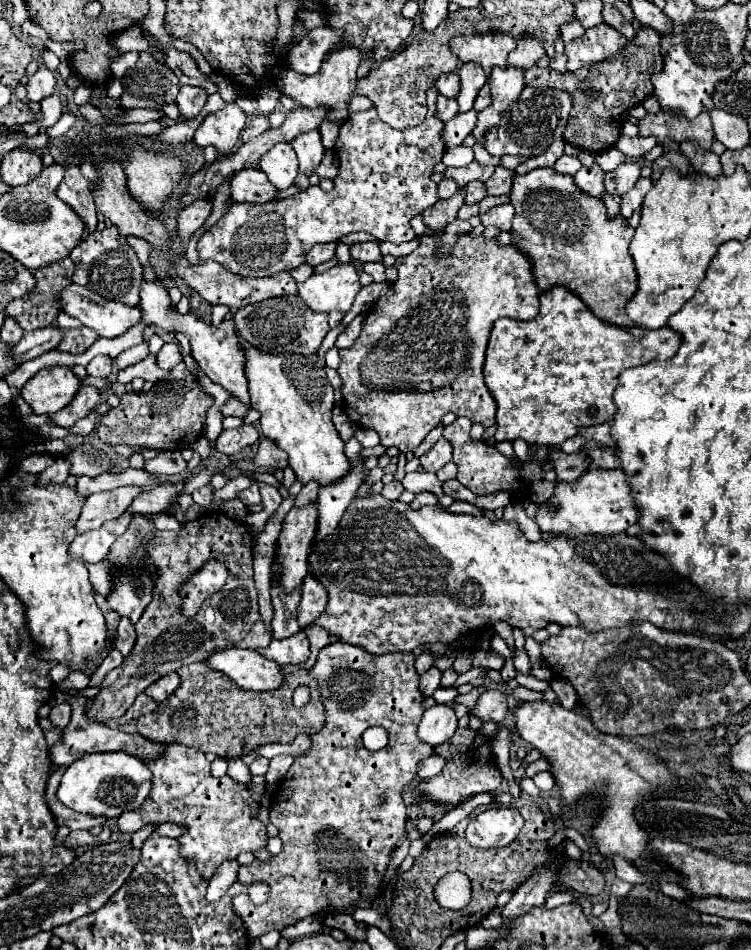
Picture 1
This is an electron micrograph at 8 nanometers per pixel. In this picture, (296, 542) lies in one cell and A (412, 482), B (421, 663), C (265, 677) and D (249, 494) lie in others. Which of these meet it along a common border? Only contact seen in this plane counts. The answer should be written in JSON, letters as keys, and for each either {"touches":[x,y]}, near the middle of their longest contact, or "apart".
{"A":"apart","B":"apart","C":"apart","D":"apart"}

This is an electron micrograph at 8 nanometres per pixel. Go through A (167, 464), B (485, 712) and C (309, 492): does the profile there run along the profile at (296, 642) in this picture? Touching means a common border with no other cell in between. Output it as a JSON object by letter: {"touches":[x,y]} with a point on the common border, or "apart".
{"A":"apart","B":"apart","C":"apart"}

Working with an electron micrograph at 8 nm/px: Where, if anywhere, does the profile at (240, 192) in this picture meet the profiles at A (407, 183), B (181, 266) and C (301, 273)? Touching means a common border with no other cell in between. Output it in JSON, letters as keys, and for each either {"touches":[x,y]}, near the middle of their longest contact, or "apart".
{"A":{"touches":[254,203]},"B":"apart","C":"apart"}

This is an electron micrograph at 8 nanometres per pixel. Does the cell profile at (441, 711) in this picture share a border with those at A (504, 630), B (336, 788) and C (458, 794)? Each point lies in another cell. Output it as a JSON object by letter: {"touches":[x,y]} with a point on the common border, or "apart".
{"A":"apart","B":{"touches":[417,732]},"C":{"touches":[448,739]}}

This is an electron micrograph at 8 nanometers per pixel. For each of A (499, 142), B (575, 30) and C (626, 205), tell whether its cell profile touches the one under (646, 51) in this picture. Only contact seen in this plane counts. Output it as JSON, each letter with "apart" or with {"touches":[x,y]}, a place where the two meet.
{"A":{"touches":[565,91]},"B":"apart","C":"apart"}

